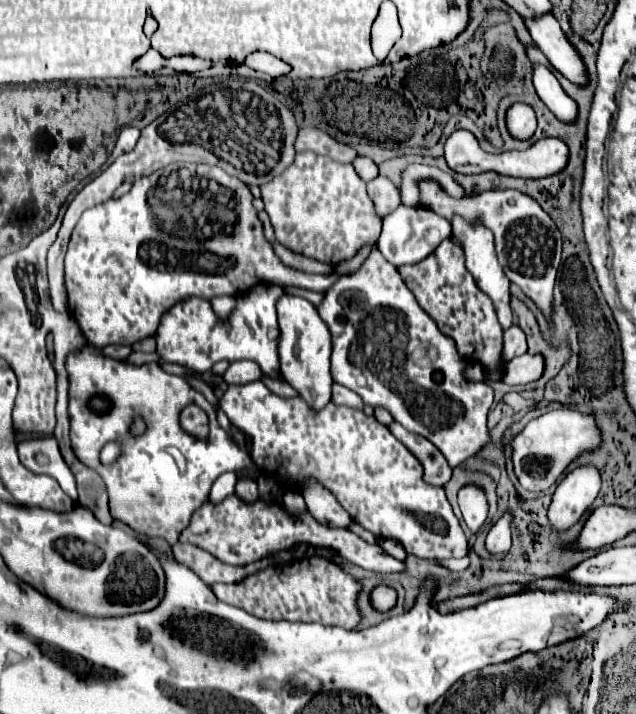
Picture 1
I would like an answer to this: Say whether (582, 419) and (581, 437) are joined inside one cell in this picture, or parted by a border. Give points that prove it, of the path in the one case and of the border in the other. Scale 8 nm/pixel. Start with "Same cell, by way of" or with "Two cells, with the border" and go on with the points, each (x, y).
Same cell, by way of (578, 428)

